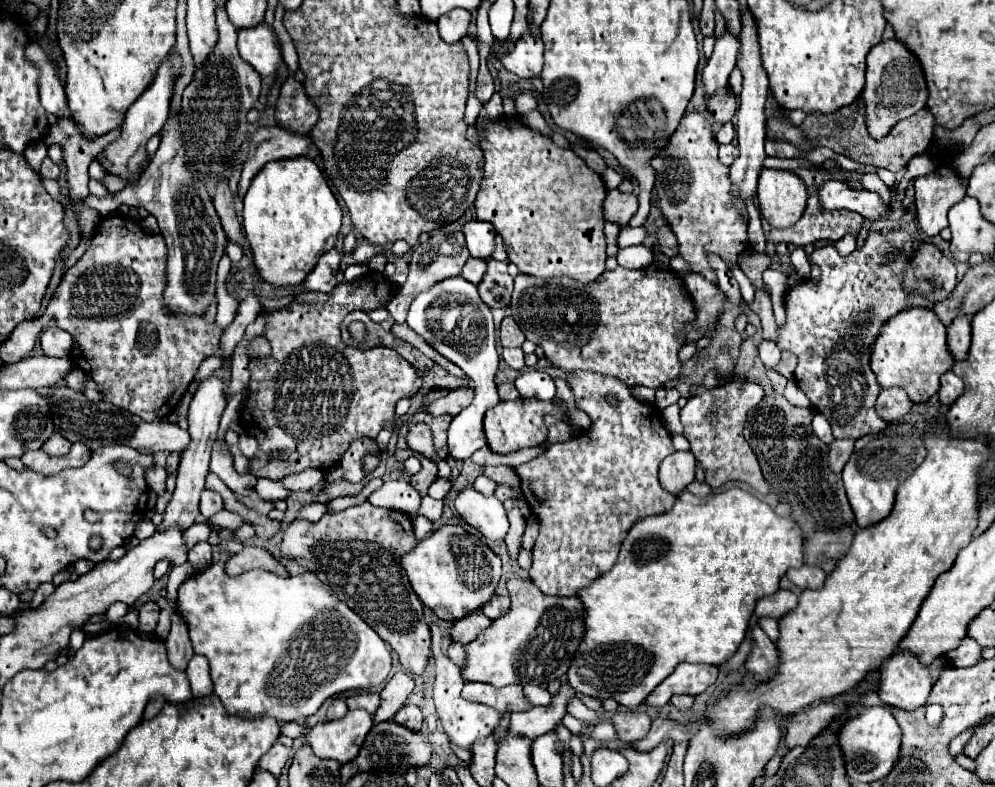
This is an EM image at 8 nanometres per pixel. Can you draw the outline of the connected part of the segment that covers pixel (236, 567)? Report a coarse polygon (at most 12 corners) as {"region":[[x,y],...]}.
{"region":[[245,545],[227,561],[227,573],[251,569],[287,577],[287,569],[265,549]]}

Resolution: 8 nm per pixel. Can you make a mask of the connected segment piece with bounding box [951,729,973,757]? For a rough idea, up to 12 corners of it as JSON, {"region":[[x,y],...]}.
{"region":[[973,729],[961,733],[951,741],[951,757],[963,753],[963,747],[971,739]]}

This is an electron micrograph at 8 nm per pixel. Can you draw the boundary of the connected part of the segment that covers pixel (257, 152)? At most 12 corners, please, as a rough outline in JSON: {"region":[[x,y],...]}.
{"region":[[281,127],[251,135],[249,157],[239,179],[243,199],[265,163],[299,157],[311,145]]}

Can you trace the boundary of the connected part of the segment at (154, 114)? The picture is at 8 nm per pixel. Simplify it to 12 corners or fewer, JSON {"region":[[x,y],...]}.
{"region":[[171,63],[129,107],[119,139],[97,157],[103,169],[137,183],[145,145],[169,117]]}

